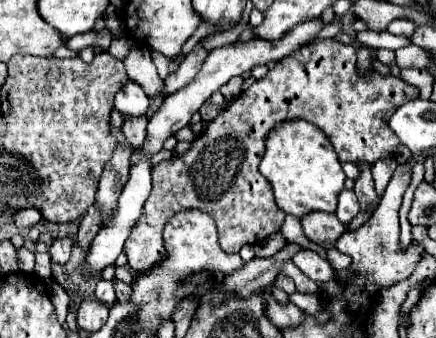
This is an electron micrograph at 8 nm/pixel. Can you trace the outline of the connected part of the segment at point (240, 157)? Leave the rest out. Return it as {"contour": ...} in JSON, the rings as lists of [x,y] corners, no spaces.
{"contour":[[[316,39],[300,51],[284,57],[264,79],[242,91],[220,115],[208,123],[206,131],[192,141],[190,149],[152,169],[152,193],[144,203],[142,215],[124,245],[128,263],[134,271],[146,271],[164,257],[162,231],[174,213],[184,209],[206,211],[218,227],[220,247],[238,253],[246,243],[260,243],[280,231],[284,211],[276,207],[272,187],[258,171],[268,133],[292,119],[304,119],[320,127],[342,163],[374,163],[396,153],[400,139],[390,131],[386,115],[406,101],[420,95],[420,89],[378,71],[360,73],[352,45],[336,39]]]}

